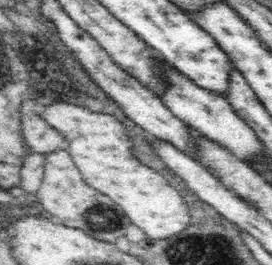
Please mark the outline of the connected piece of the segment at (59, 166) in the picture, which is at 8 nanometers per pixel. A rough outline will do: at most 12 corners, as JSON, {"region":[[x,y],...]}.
{"region":[[66,146],[32,198],[53,220],[114,243],[130,218],[84,183]]}

